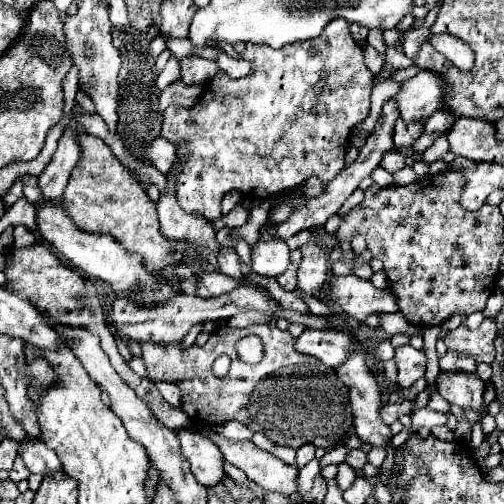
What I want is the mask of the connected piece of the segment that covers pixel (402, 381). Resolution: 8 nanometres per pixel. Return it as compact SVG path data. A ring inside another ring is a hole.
M401 345L395 349L395 361L399 367L399 377L397 377L397 385L407 389L411 387L419 377L425 375L425 365L427 365L427 357L423 351L413 349L411 345Z

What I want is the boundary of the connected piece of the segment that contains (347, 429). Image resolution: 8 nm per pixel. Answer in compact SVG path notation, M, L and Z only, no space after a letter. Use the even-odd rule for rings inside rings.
M222 325L211 333L209 341L203 347L191 345L189 349L181 349L181 343L159 345L159 343L145 341L141 345L141 349L143 349L141 359L145 363L147 377L153 383L159 383L159 381L175 383L181 389L181 409L189 417L195 415L209 425L223 425L227 421L241 423L245 419L245 427L249 427L253 433L263 433L277 445L285 445L291 449L299 449L305 443L313 443L315 447L321 447L321 449L333 449L333 447L341 445L343 439L351 433L353 411L351 411L351 403L349 403L349 389L345 387L345 383L339 381L335 369L327 369L331 373L327 373L327 371L323 373L321 361L317 361L309 355L297 353L295 337L289 331L277 329L275 325L257 325L257 327L247 327L247 329L235 329L229 325ZM247 335L257 335L263 341L265 355L261 359L261 365L247 365L237 359L235 343ZM219 353L225 353L231 359L230 370L224 377L213 375L213 369L211 369L211 365L219 357Z

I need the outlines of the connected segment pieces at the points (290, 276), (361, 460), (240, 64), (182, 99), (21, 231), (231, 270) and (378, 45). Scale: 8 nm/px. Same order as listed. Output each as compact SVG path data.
M291 263L289 269L279 277L279 285L285 291L295 291L295 265Z
M355 449L355 451L351 451L351 455L347 457L347 463L349 463L353 469L361 471L363 465L367 463L367 451L363 451L363 449Z
M219 49L219 57L217 57L216 61L220 70L229 75L229 77L233 77L233 79L245 77L251 71L251 63L247 63L243 59L233 59L225 51L221 51L221 49Z
M175 81L173 85L165 87L165 91L159 97L159 109L165 111L169 105L177 107L193 107L202 97L201 85L187 85L183 81Z
M17 225L13 235L15 235L15 243L13 243L13 247L31 247L31 245L37 243L37 235L35 235L31 229L23 227L23 225Z
M223 247L221 255L219 255L219 267L221 267L223 275L227 275L231 279L241 279L241 259L235 251Z
M371 29L371 31L369 31L367 43L369 43L371 47L375 47L377 53L381 55L381 59L385 61L385 43L383 43L383 33L381 33L379 29Z

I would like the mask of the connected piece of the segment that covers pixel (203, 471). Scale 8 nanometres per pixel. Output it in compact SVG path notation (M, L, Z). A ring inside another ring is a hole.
M177 431L177 437L181 441L183 455L189 459L191 471L201 485L211 487L223 481L225 459L217 445L213 445L207 437L201 437L197 431Z

